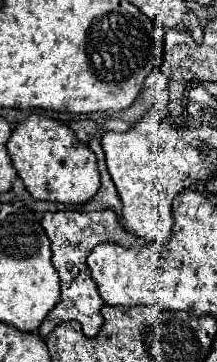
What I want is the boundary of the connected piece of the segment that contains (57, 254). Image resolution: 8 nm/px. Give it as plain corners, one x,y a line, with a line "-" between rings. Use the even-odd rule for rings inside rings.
113,209
89,211
89,213
83,213
83,211
55,211
55,213
51,213
51,211
47,211
47,213
43,213
41,225
43,225
47,237
51,239
53,265
55,265
59,279
61,279
61,301
49,311
49,315
41,323
39,335
47,337
53,331
53,327
57,327
61,321
75,319
81,323
81,329
87,337
95,337
103,325
103,317
101,317
103,299
97,293
95,281
91,281
89,267
87,267
87,255
91,253
93,245
97,245
101,241
133,245
137,241
137,237
119,225
119,219
113,213

